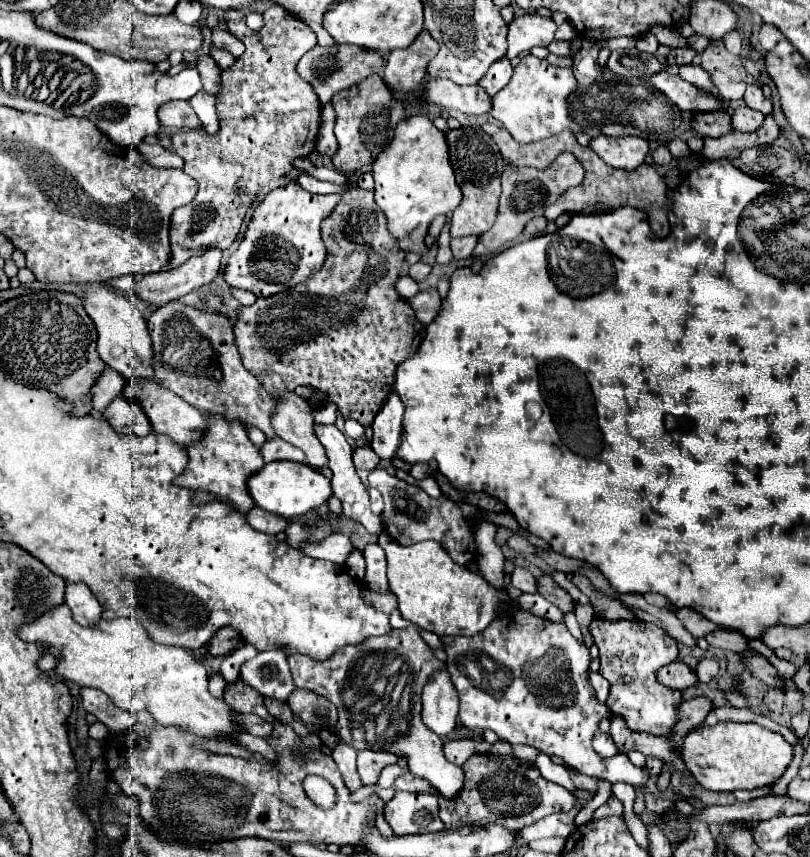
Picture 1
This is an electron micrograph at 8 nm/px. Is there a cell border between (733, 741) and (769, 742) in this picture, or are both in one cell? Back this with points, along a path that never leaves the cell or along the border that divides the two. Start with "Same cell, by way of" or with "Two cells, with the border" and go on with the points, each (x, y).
Same cell, by way of (746, 742)

